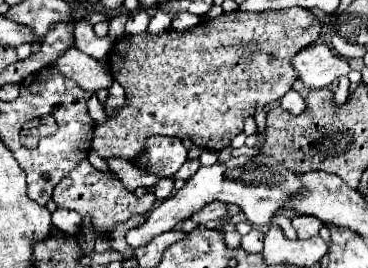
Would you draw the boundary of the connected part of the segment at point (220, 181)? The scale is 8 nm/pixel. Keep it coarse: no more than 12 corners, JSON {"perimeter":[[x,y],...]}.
{"perimeter":[[267,155],[199,171],[141,227],[131,247],[175,229],[211,201],[235,203],[269,225],[303,191]]}

